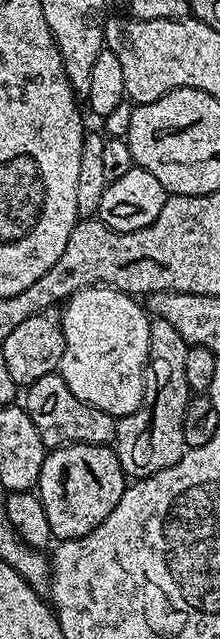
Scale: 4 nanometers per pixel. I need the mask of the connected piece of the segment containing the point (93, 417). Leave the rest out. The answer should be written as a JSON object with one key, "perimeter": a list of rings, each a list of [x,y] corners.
{"perimeter":[[[59,371],[46,374],[46,378],[38,378],[38,382],[27,385],[25,392],[28,393],[24,396],[22,407],[30,422],[34,422],[45,449],[63,448],[66,444],[111,445],[115,441],[117,417],[74,398]]]}

